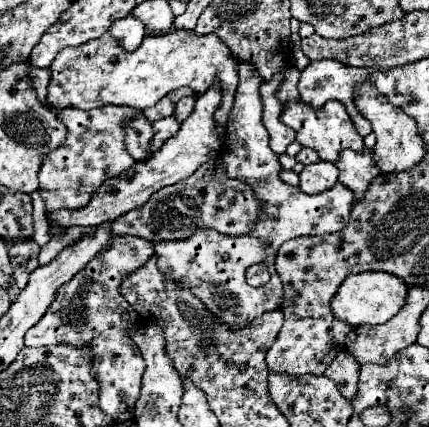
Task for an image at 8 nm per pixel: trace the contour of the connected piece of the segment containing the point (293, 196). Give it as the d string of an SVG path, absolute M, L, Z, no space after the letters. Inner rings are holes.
M246 60L238 64L238 88L234 94L234 106L226 124L226 138L222 150L222 162L226 176L244 180L252 186L260 204L264 204L256 224L244 236L228 236L218 234L214 230L196 230L186 240L162 242L156 244L158 268L172 280L184 282L190 290L200 296L206 308L218 316L218 320L226 322L232 330L250 324L256 316L266 310L278 310L284 298L282 280L274 268L274 260L278 248L298 236L320 236L328 232L338 232L348 224L348 216L354 204L354 198L342 184L334 184L334 188L320 194L304 194L300 188L288 186L280 180L282 166L274 152L268 146L268 130L262 124L262 98L260 98L262 76L258 68ZM270 242L270 244L268 244ZM268 244L268 246L266 246ZM264 262L270 268L270 282L262 288L252 288L246 284L246 270L250 264Z

